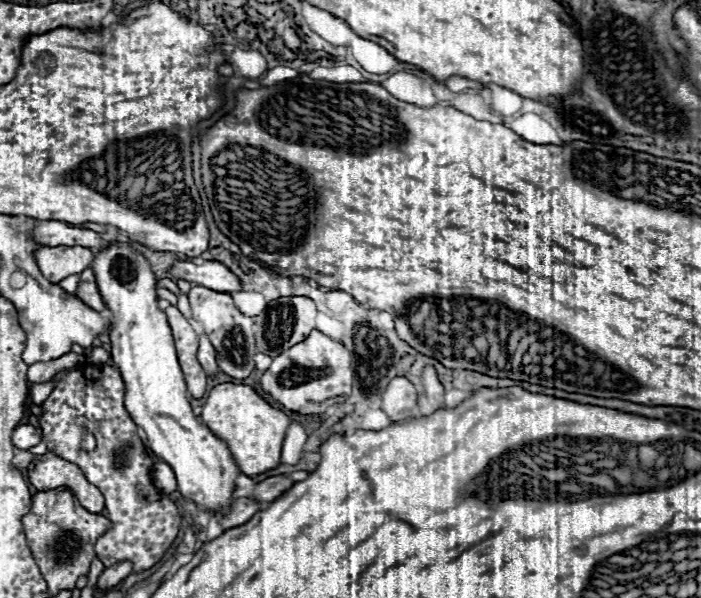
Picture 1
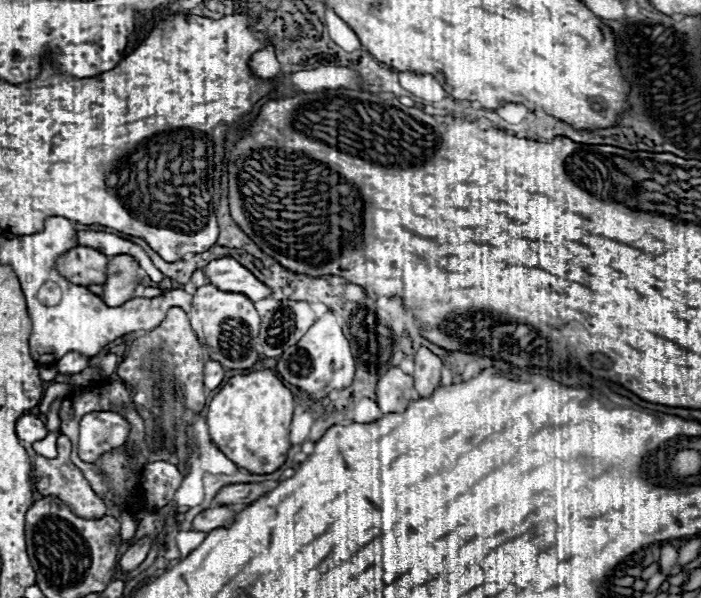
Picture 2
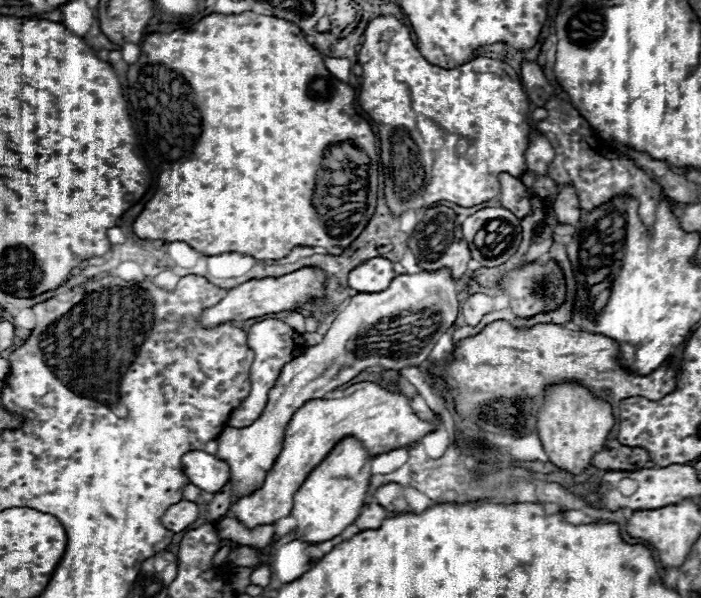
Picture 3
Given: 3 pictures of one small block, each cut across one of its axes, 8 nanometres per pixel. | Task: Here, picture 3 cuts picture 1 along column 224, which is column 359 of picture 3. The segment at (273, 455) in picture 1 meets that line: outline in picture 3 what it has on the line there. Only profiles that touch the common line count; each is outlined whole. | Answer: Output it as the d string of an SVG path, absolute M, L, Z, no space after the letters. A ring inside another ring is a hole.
M376 382L354 384L346 388L344 396L338 400L310 400L292 416L282 444L282 452L276 458L272 470L268 472L264 486L252 496L234 502L230 510L248 528L272 524L280 518L290 516L296 490L342 438L356 438L366 448L366 452L376 458L378 454L386 454L396 448L410 448L426 434L434 432L438 424L438 418L432 422L424 422L422 418L418 418L410 406L408 396L400 394L396 388L380 386Z

